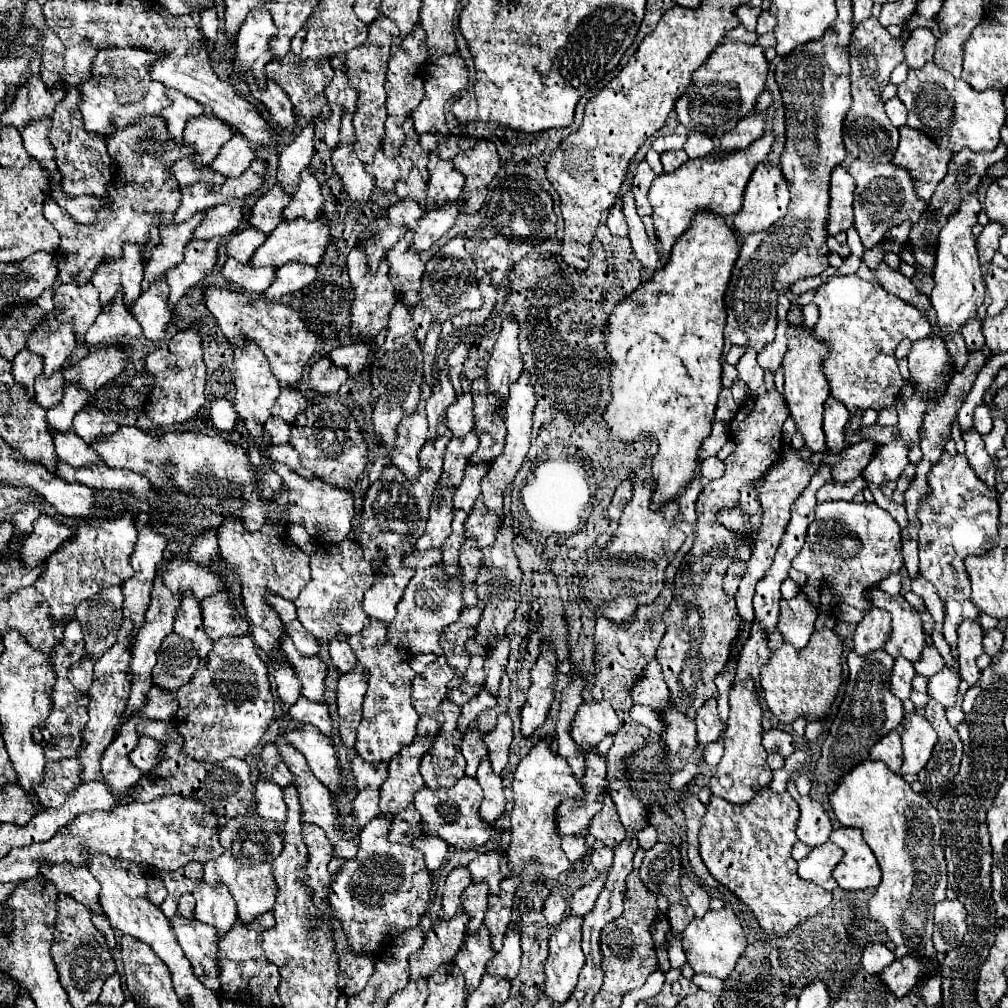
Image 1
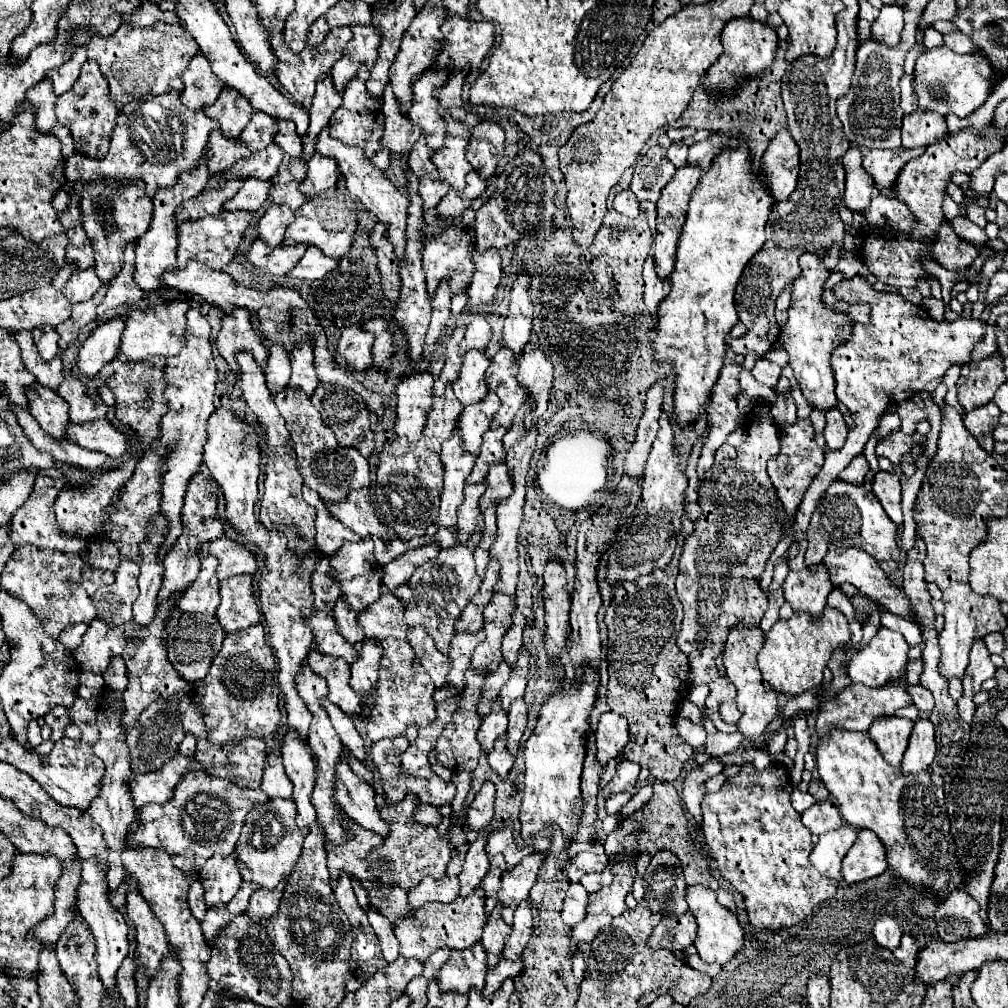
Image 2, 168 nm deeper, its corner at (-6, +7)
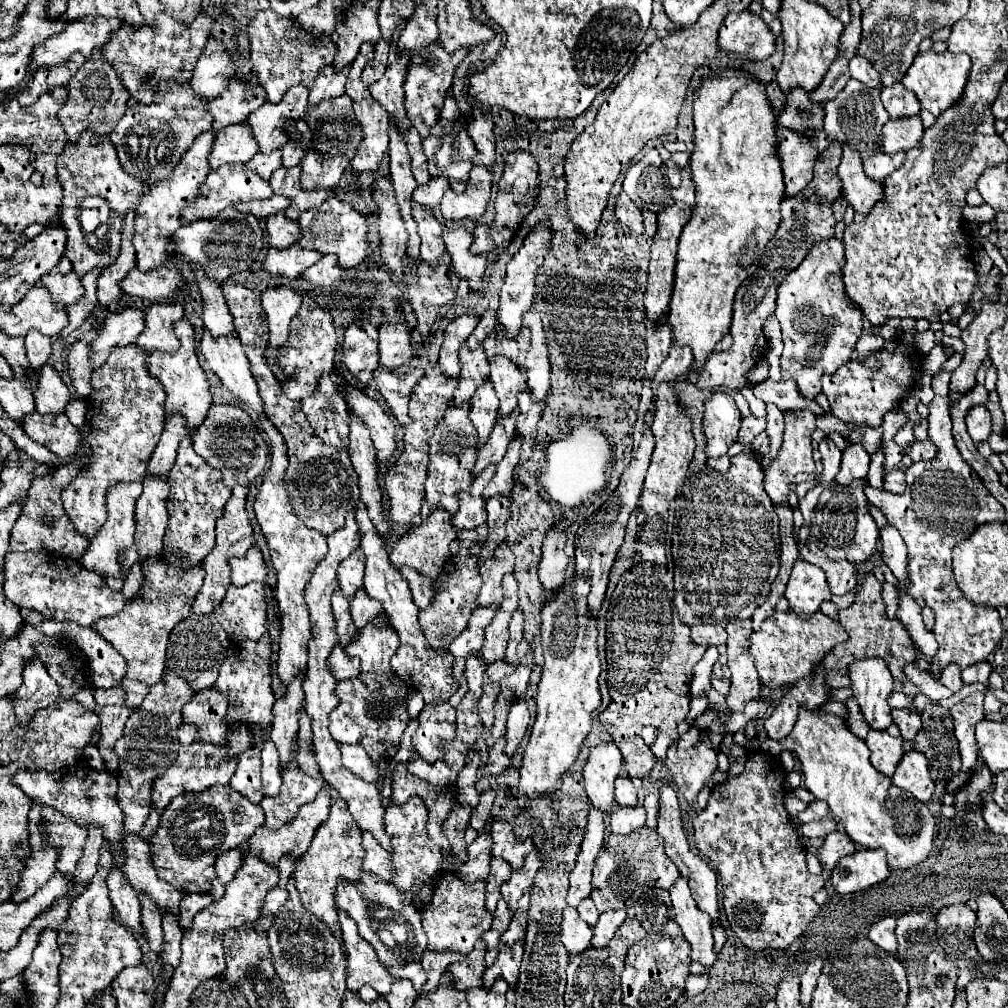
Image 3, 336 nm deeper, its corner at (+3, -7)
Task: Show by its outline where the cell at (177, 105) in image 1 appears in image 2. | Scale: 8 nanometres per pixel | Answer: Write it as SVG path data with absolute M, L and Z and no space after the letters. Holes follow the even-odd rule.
M197 54L189 62L185 72L181 74L181 80L185 82L185 90L181 94L183 104L193 110L201 110L203 106L207 106L207 102L213 104L213 100L217 100L217 96L225 88L225 84L213 74L207 56L201 54Z

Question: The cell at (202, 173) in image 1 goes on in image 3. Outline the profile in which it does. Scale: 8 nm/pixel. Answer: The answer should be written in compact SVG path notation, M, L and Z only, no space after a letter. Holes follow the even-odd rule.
M246 122L228 126L220 132L216 132L216 144L212 146L210 152L210 168L216 170L226 162L232 164L246 164L252 160L252 156L258 152L256 140L252 138L252 132L248 130Z

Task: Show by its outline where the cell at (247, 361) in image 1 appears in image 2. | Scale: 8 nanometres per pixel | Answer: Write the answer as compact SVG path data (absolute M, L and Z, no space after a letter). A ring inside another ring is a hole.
M235 308L231 314L225 314L225 318L221 322L221 330L217 332L215 344L217 344L219 354L231 366L231 370L237 370L235 354L241 350L251 352L257 358L257 364L261 368L267 366L269 350L267 350L267 346L263 346L259 336L253 332L249 312L245 308Z

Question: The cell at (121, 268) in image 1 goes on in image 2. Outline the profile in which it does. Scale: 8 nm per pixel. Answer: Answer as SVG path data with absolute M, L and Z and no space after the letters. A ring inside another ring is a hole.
M67 180L63 186L69 194L79 196L81 204L81 218L83 218L83 230L87 232L91 246L93 246L93 258L95 258L95 274L109 282L117 272L121 270L121 252L125 250L125 244L135 242L145 234L145 228L149 228L149 216L153 210L151 198L145 194L145 184L141 180L133 180L131 184L113 184L111 182L85 182L81 186L81 192L77 192L73 180Z

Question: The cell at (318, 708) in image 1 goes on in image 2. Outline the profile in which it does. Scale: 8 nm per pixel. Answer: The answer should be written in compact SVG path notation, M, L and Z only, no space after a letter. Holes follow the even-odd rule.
M327 700L327 704L325 704L325 710L329 712L331 724L333 724L333 728L337 730L341 742L343 742L343 744L345 744L361 762L365 762L365 760L367 760L365 742L363 742L361 734L355 730L353 720L351 720L349 716L345 716L345 712L341 712L341 710L339 710L335 704L331 704L329 700Z

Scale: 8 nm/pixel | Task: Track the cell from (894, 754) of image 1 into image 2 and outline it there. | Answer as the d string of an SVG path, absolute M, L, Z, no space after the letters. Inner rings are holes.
M891 716L891 718L877 718L869 728L869 736L881 750L883 758L891 766L899 766L903 752L907 748L911 730L913 730L913 720Z

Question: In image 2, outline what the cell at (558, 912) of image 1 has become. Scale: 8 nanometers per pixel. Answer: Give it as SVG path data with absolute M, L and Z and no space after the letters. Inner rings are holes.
M571 884L563 902L561 918L567 926L575 926L581 920L585 920L587 914L587 890L581 884Z

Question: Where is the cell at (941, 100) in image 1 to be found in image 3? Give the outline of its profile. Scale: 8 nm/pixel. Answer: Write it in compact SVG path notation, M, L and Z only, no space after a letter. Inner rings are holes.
M928 50L914 58L912 66L908 68L908 72L902 78L902 84L916 94L916 98L924 110L928 110L930 114L934 114L938 118L944 110L948 110L948 106L956 104L962 98L970 68L972 68L972 60L968 58L968 54L952 54L952 52L936 54L936 52Z

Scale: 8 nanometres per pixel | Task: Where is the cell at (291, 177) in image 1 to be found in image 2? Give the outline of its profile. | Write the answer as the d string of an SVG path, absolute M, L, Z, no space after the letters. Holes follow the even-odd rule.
M331 74L325 76L325 80L317 82L317 90L315 96L311 100L309 106L309 114L311 114L311 122L309 122L309 132L303 138L303 160L307 162L309 156L315 152L313 148L313 140L317 136L317 132L321 132L321 128L325 128L333 116L333 112L341 106L341 92L335 90Z

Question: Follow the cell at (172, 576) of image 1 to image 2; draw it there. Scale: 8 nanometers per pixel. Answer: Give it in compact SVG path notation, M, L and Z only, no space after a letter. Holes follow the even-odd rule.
M219 538L209 544L201 544L199 554L213 554L219 558L217 578L225 580L237 574L255 574L257 572L257 558L255 554L237 540Z

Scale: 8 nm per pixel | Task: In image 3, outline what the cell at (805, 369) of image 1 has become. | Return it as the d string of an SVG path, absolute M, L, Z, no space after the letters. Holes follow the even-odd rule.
M834 238L822 240L810 250L802 264L782 280L778 288L778 306L774 314L782 326L784 342L780 358L782 380L796 380L800 394L804 394L804 398L810 400L814 400L822 392L820 376L832 374L854 356L856 340L862 334L862 312L846 296L842 268L842 242Z

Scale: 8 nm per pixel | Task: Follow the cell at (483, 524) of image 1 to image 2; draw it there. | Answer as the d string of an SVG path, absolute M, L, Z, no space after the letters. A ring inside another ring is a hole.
M501 460L489 468L485 482L487 482L487 490L481 496L481 508L487 508L493 502L501 502L501 500L505 500L505 496L509 496L513 478L511 478L511 470L505 464L505 460Z

